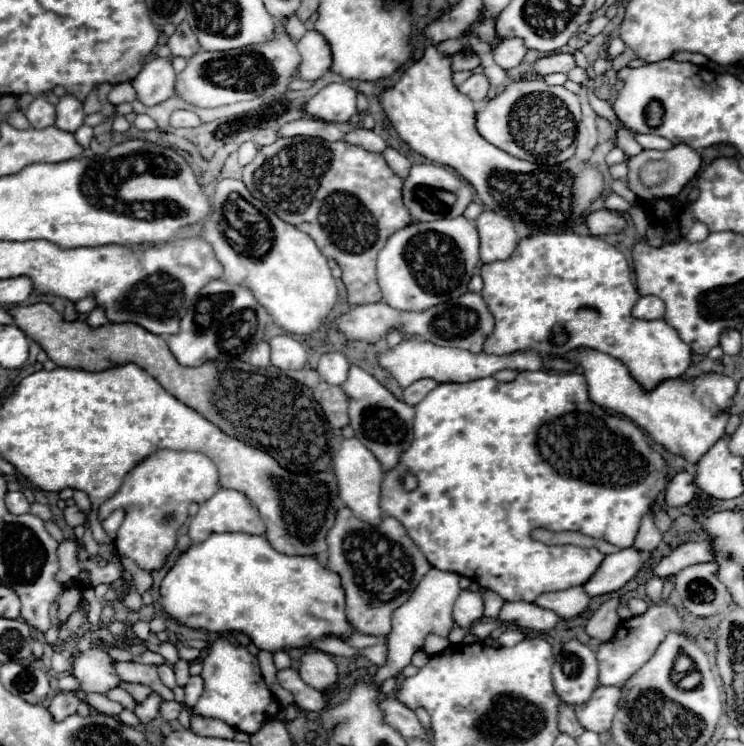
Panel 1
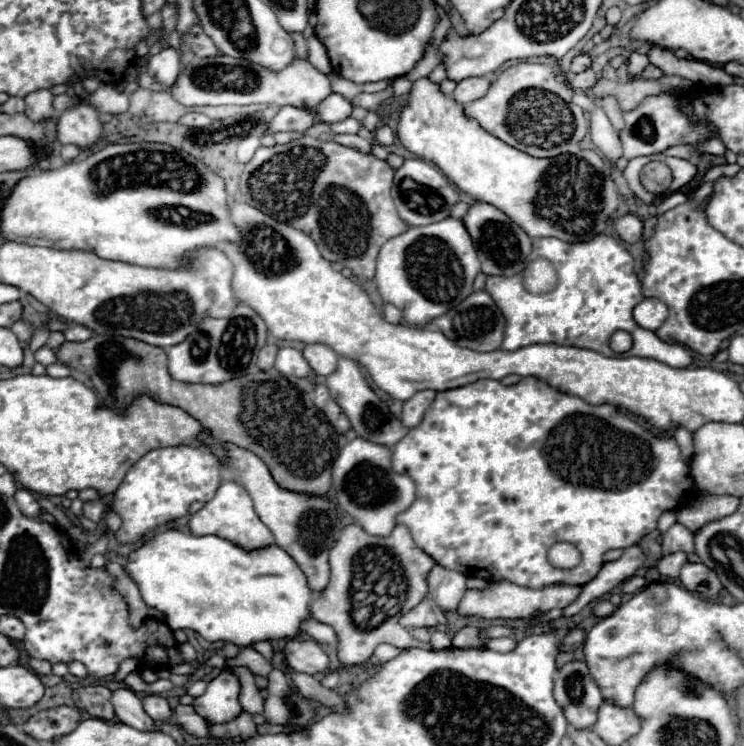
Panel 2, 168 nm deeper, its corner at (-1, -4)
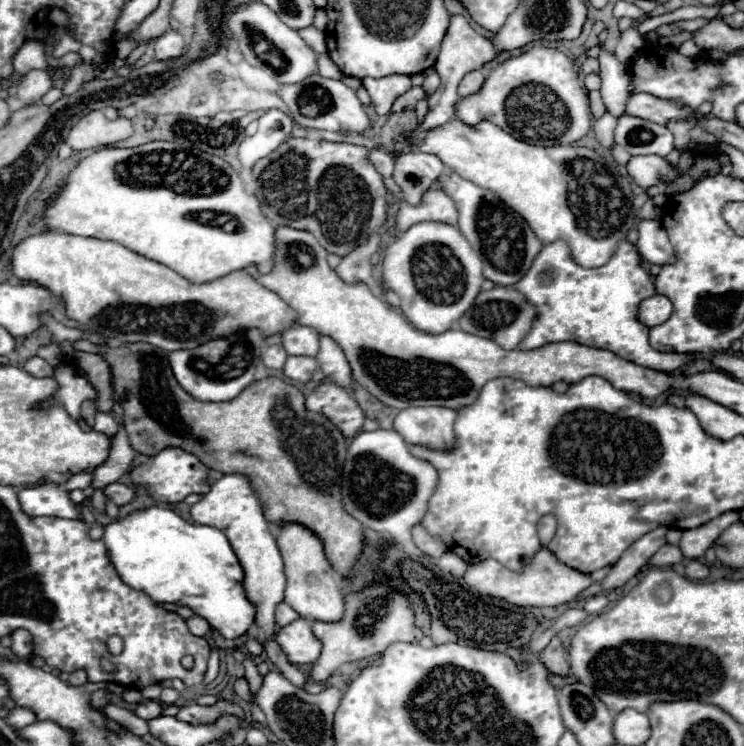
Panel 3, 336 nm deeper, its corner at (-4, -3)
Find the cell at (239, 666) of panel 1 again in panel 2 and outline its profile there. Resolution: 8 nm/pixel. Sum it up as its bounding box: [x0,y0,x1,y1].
[193,669,243,723]

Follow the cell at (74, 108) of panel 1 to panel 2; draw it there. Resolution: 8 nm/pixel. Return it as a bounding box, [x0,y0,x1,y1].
[57,103,101,147]

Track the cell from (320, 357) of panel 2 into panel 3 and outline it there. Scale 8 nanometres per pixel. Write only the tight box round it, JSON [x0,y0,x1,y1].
[282,326,318,356]

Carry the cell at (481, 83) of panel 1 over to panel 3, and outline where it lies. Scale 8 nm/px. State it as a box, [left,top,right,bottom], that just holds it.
[458,70,486,98]

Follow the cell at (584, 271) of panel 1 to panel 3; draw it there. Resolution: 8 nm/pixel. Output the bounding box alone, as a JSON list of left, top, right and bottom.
[516,240,692,372]

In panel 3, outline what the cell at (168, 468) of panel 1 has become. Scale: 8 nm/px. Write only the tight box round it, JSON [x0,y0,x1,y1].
[130,448,210,504]

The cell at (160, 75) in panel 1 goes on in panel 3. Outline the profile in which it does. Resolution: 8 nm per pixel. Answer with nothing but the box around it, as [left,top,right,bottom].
[154,30,184,60]

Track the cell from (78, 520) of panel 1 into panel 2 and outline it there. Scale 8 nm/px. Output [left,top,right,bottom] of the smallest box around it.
[83,499,105,523]

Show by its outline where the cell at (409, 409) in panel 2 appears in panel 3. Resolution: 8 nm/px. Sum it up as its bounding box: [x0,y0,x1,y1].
[394,408,456,450]

